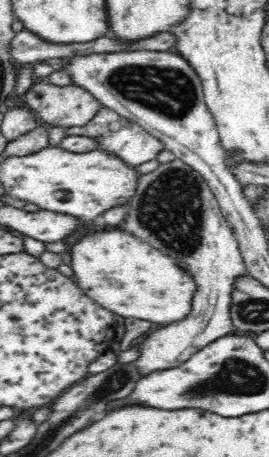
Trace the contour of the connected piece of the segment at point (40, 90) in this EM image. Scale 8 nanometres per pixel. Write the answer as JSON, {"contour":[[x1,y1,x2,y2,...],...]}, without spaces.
{"contour":[[34,84,25,93,25,104,48,129,85,126,102,104,87,90,73,85]]}

